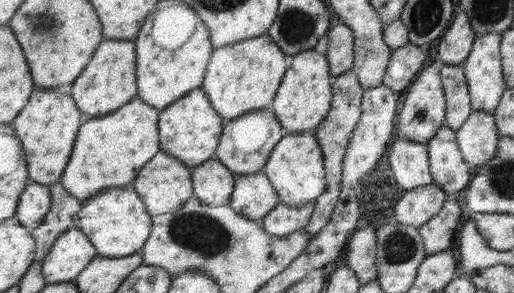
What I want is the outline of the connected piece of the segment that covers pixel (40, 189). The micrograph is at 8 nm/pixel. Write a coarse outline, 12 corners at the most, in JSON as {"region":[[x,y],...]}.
{"region":[[30,182],[16,220],[35,230],[51,212],[50,185]]}

